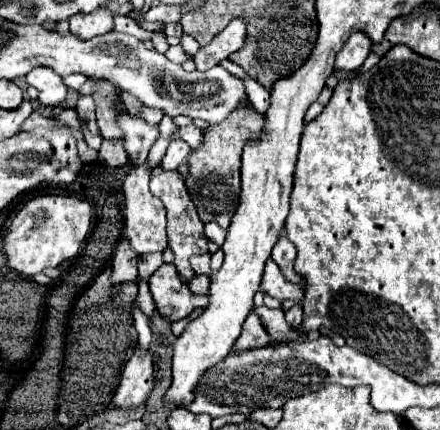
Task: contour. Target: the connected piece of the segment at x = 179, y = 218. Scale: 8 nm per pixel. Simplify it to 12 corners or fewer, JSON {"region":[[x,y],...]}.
{"region":[[153,169],[151,193],[167,207],[168,245],[181,281],[207,253],[185,175]]}

